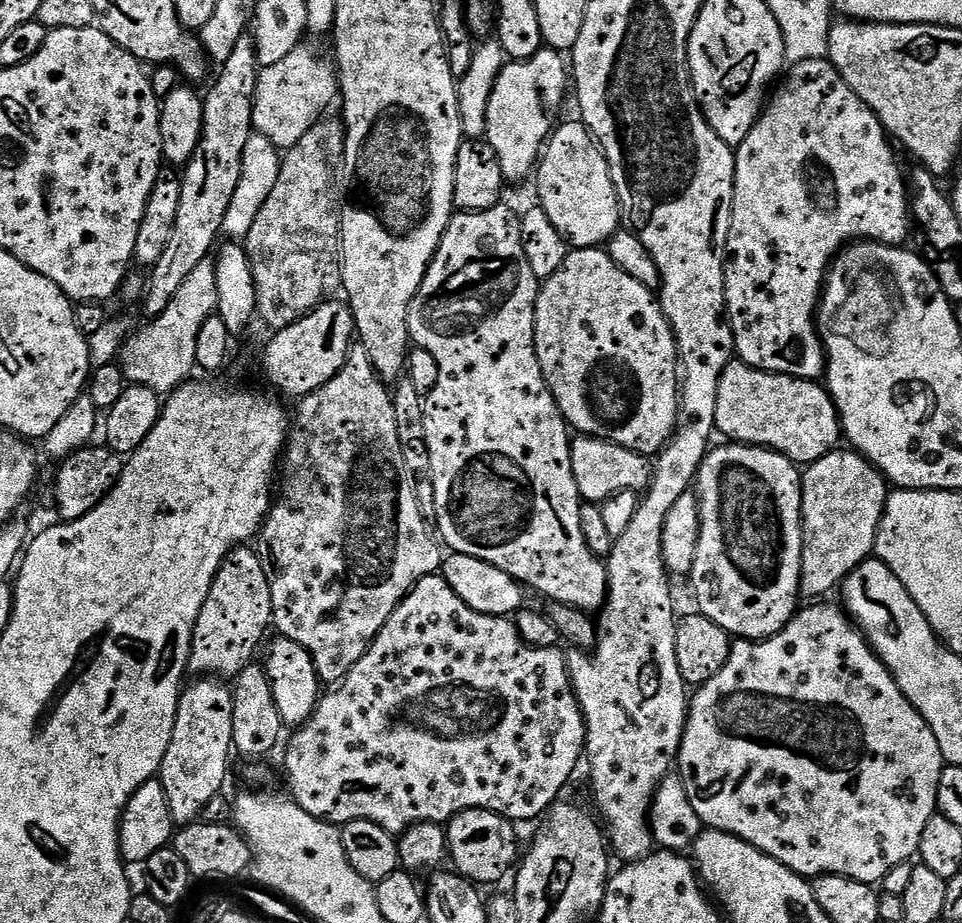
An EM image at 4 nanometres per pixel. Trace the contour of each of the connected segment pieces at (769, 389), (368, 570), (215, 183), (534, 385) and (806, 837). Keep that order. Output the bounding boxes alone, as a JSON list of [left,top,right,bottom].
[[716,362,842,466],[258,347,442,686],[142,34,262,318],[408,202,608,614],[678,602,946,886]]

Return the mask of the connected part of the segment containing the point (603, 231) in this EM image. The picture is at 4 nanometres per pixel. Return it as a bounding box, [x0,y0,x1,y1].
[534,122,621,249]

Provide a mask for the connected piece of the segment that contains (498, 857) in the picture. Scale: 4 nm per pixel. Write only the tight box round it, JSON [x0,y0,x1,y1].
[446,808,520,884]

